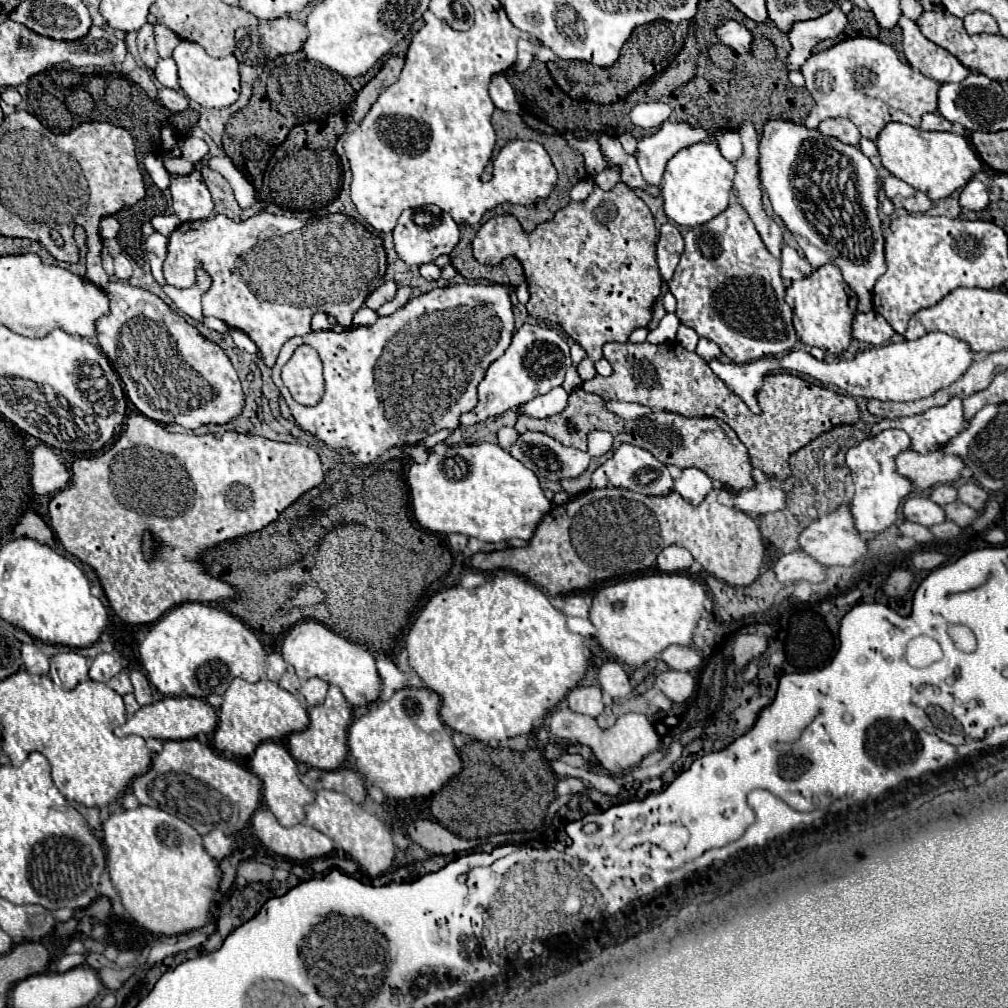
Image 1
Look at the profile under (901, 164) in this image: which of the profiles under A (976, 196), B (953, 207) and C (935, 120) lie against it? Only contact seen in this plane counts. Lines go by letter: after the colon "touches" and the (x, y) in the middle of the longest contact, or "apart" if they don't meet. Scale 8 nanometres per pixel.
A: touches (965, 183)
B: touches (945, 198)
C: touches (934, 130)

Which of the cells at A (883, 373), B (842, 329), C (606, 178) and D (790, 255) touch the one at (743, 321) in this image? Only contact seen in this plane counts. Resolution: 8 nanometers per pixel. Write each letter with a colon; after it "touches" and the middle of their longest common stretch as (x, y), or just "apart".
A: touches (785, 353)
B: touches (791, 315)
C: apart
D: touches (780, 274)

